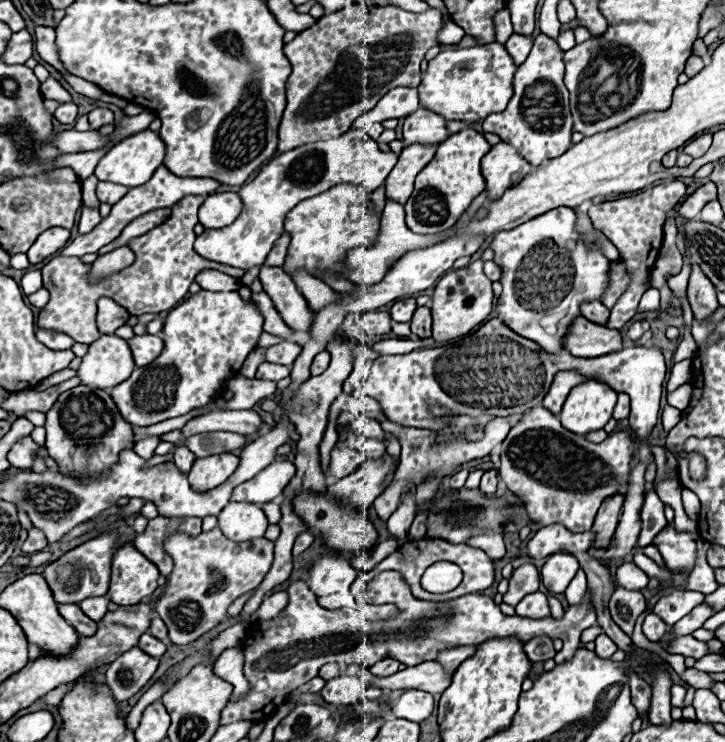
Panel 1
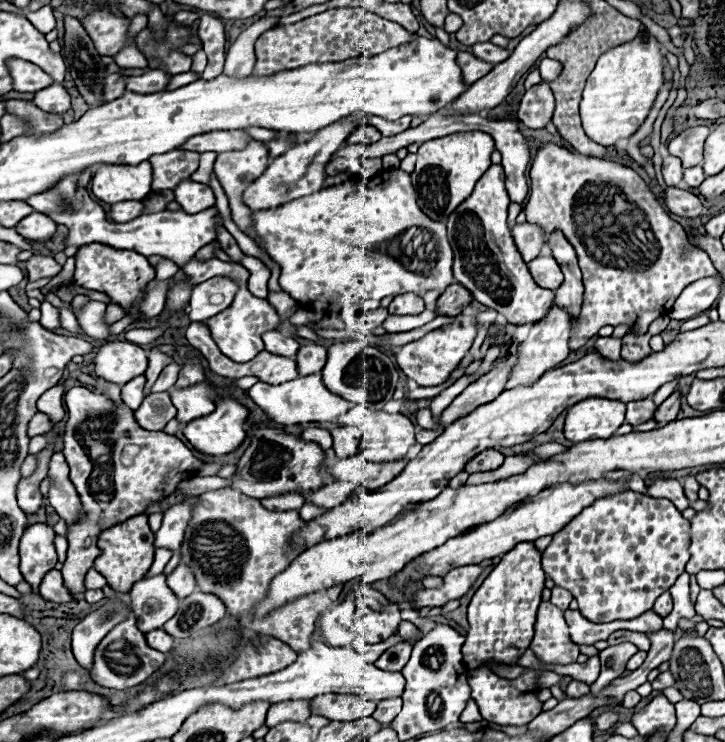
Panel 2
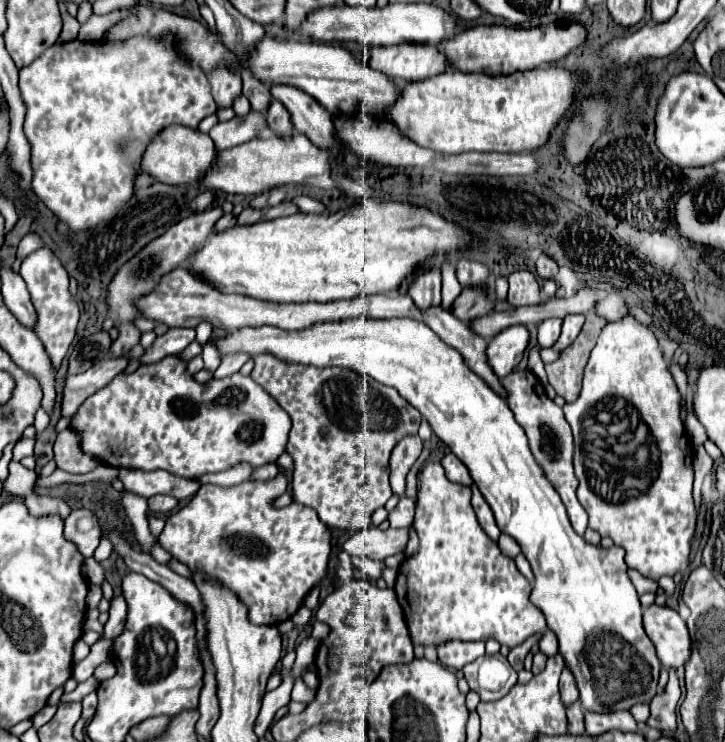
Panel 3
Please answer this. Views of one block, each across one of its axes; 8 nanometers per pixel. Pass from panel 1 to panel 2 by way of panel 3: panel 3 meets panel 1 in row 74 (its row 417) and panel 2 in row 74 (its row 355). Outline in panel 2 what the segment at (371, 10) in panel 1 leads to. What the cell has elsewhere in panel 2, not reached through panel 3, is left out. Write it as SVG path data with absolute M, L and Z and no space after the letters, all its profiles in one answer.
M332 8L322 14L300 20L296 24L266 30L256 40L258 62L254 66L254 72L260 76L270 76L272 72L300 68L316 62L332 62L332 60L340 62L356 56L370 56L370 54L374 56L398 44L406 44L414 38L416 34L406 32L400 24L384 20L364 8Z

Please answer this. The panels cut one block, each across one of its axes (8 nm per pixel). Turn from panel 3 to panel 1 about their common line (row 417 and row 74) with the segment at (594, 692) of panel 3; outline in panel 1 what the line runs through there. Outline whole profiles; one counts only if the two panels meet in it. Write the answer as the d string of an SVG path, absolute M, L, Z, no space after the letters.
M482 44L472 48L444 50L428 62L428 68L418 86L420 104L426 110L438 112L446 120L476 122L492 112L506 108L512 98L512 76L516 66L502 44Z

